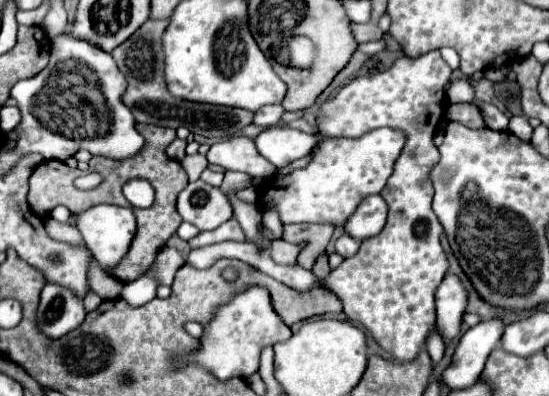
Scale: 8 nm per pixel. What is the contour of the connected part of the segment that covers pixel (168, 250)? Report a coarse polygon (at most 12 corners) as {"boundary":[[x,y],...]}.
{"boundary":[[164,246],[146,273],[172,285],[185,264],[175,248]]}

